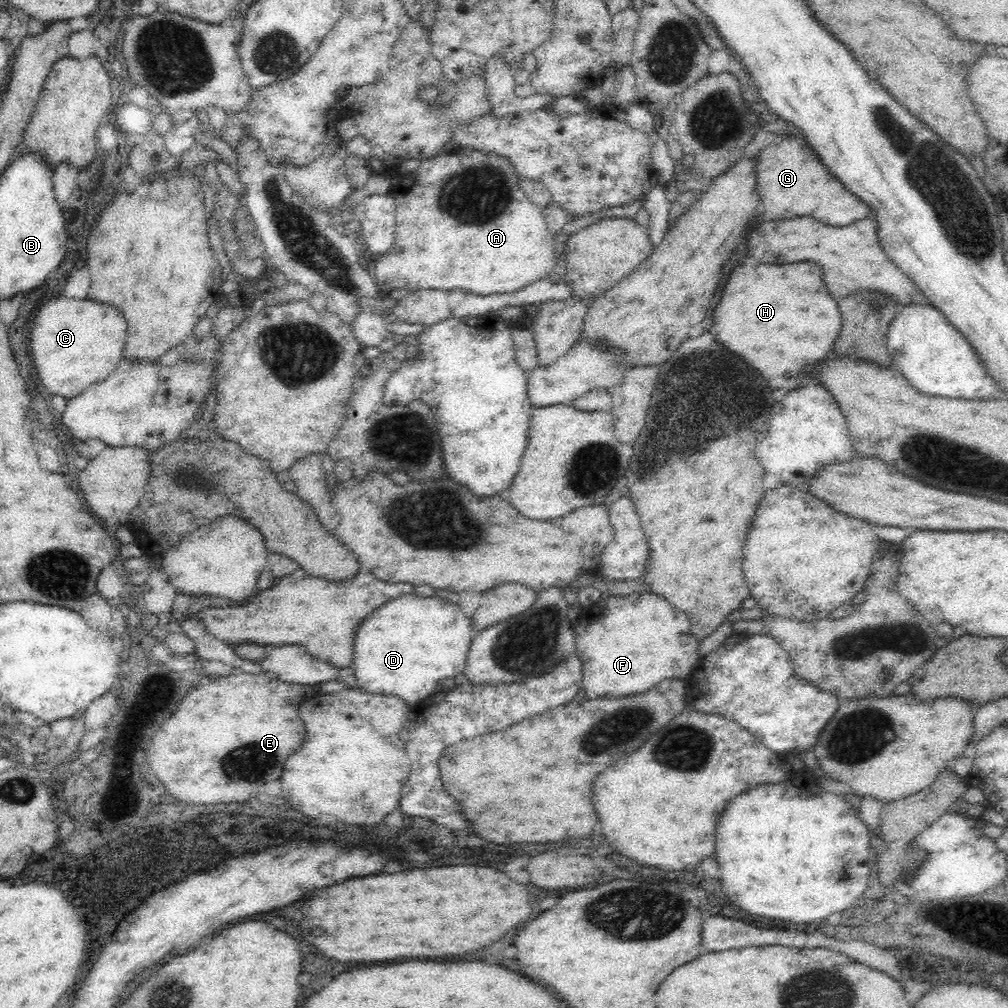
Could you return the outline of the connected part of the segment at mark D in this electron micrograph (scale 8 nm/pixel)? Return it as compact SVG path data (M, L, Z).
M435 594L399 596L367 616L355 630L352 684L366 692L400 697L414 707L445 678L462 679L473 636L473 620L457 603Z

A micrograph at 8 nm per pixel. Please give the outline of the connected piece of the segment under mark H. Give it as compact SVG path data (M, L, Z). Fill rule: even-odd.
M813 262L794 264L758 264L756 268L738 266L722 288L722 298L714 310L714 324L718 328L716 340L720 340L728 350L742 356L750 366L754 366L772 388L798 388L800 382L808 380L806 370L814 364L824 362L834 346L842 318L836 300L830 296L824 284L824 271Z

